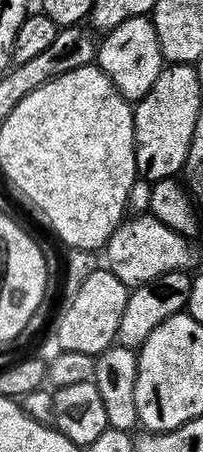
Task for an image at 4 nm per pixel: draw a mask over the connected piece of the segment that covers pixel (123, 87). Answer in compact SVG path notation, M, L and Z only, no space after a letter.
M145 17L128 19L123 21L123 25L115 25L115 29L104 32L97 48L95 63L113 82L115 89L123 97L123 101L127 101L129 108L140 107L157 88L163 70L157 33L151 26L150 20Z

